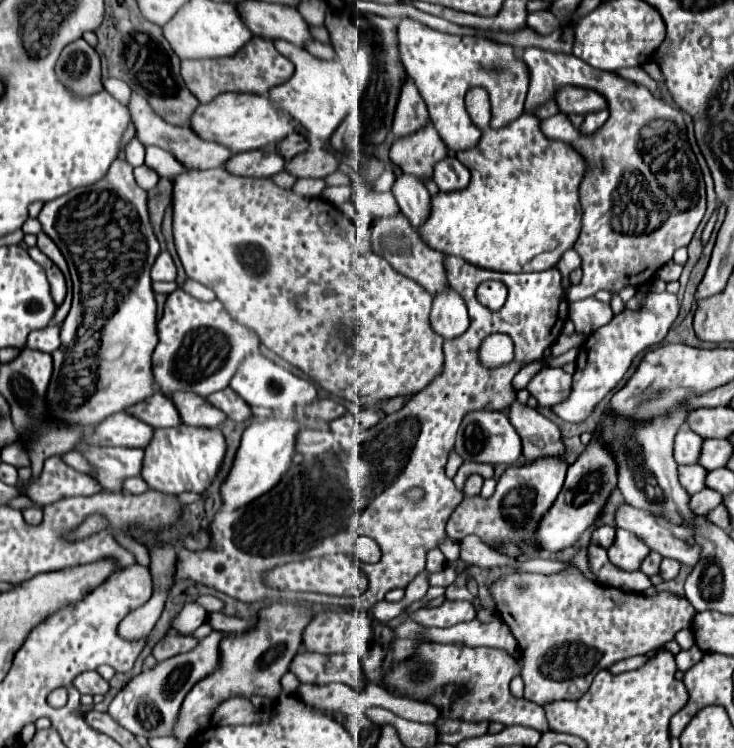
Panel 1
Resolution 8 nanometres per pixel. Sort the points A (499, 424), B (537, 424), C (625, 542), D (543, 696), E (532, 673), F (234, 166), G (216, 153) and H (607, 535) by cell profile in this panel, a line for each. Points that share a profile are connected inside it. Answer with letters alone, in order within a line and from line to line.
A
B
C
D E
F
G
H

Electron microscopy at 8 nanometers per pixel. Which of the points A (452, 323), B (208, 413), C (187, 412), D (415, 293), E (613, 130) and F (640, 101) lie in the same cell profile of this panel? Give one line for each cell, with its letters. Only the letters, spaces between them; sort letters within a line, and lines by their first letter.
A
B C
D
E F

